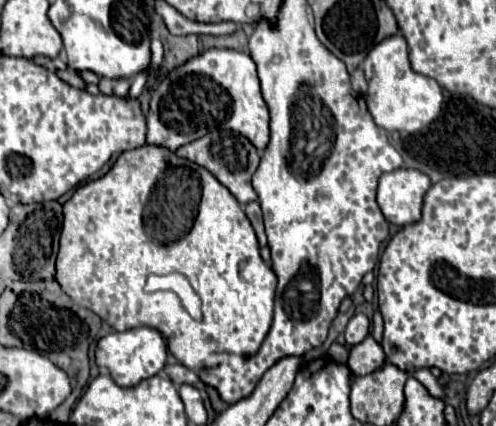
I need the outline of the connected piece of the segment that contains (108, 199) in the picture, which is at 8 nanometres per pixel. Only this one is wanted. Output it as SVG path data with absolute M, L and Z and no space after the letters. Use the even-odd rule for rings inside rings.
M142 145L138 149L132 149L132 151L124 151L116 163L110 167L110 171L106 175L102 175L100 179L94 179L94 181L88 181L84 185L80 185L74 195L62 205L64 209L64 221L62 221L62 233L60 233L60 251L58 251L58 257L56 257L56 281L60 283L62 291L76 303L76 305L84 305L86 309L94 311L102 321L106 321L110 327L114 327L116 331L126 331L126 329L132 329L132 327L154 327L156 331L162 333L162 337L168 341L168 349L170 353L188 369L192 371L200 371L204 367L216 367L228 359L234 359L234 357L248 357L248 355L254 355L264 337L268 335L268 329L270 329L270 323L272 323L272 295L276 291L276 275L274 271L264 265L262 257L260 257L260 249L258 249L258 241L256 241L256 233L246 217L246 213L242 211L240 203L236 201L236 197L204 167L188 161L188 159L182 159L178 157L174 151L170 149L164 149L162 145ZM194 227L194 237L190 241L186 241L190 229ZM150 273L156 273L156 275L166 275L166 273L184 273L188 275L192 287L196 289L196 293L200 295L202 299L202 311L204 311L204 323L198 323L196 319L192 319L188 315L188 311L180 311L176 309L174 311L174 305L168 305L168 297L156 297L156 293L146 293L144 291L144 283L146 283L146 277Z

